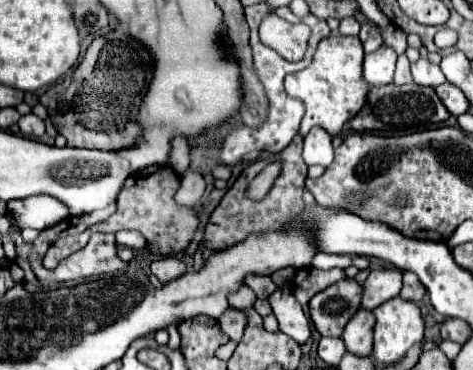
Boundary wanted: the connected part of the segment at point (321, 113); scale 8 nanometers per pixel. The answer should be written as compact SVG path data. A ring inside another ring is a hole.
M328 36L326 40L320 40L308 68L286 76L286 94L302 100L306 106L306 114L298 130L302 136L306 136L314 126L320 126L328 134L336 136L340 134L342 126L352 116L356 116L356 112L360 112L360 108L364 106L364 96L368 92L362 80L362 58L364 50L358 36Z

